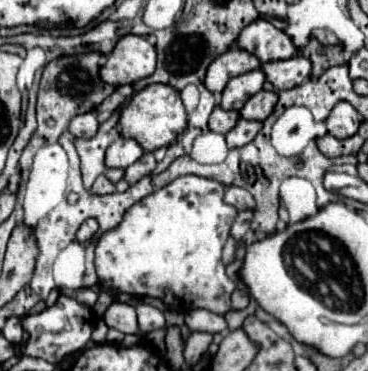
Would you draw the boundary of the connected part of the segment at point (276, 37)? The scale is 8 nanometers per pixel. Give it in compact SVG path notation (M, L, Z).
M262 18L246 26L240 32L236 44L256 56L262 64L270 60L286 60L296 52L292 40L282 30L274 28L268 20Z

